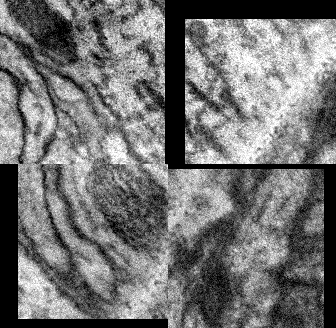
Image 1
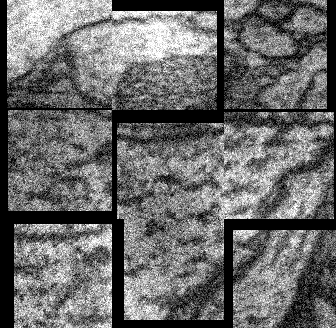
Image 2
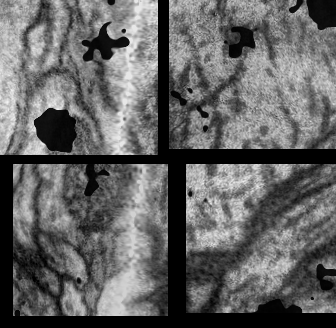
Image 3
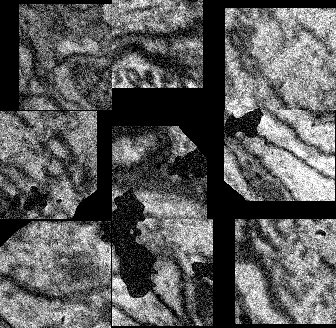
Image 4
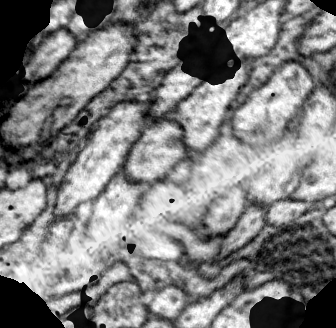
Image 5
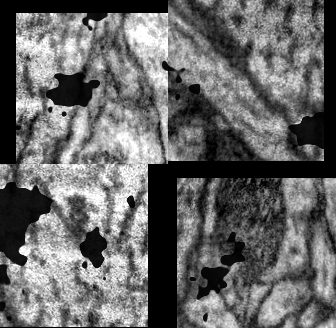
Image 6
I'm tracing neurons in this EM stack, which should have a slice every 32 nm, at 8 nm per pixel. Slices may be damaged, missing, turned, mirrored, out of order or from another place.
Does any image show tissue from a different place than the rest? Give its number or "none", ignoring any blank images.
5

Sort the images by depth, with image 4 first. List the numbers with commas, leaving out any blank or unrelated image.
4, 1, 3, 6, 2

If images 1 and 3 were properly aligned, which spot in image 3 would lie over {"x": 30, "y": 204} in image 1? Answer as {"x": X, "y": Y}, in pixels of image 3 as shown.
{"x": 0, "y": 131}

